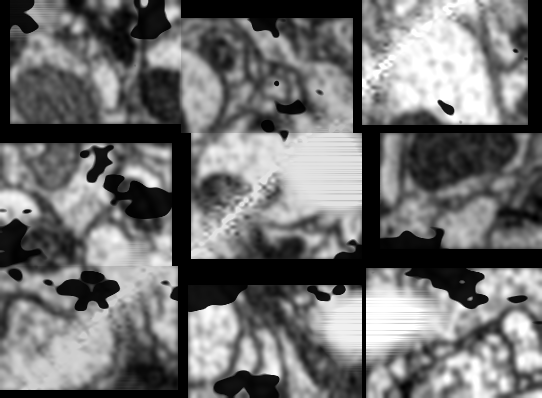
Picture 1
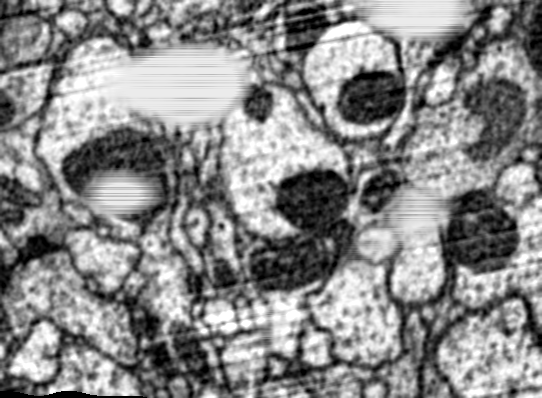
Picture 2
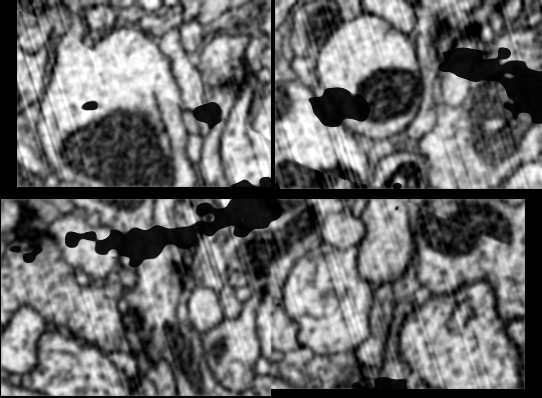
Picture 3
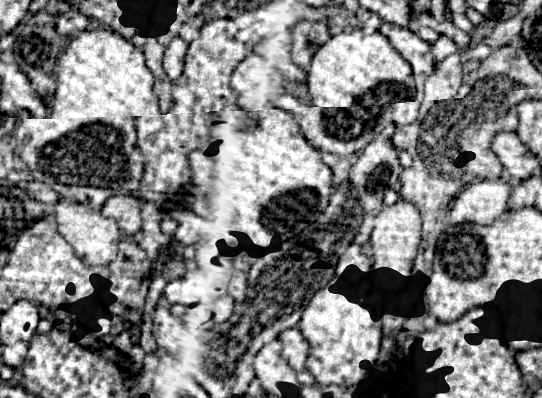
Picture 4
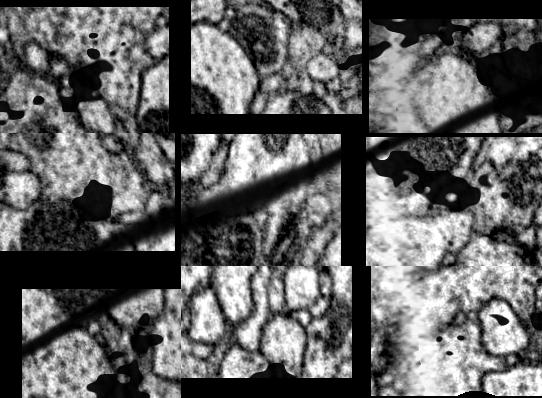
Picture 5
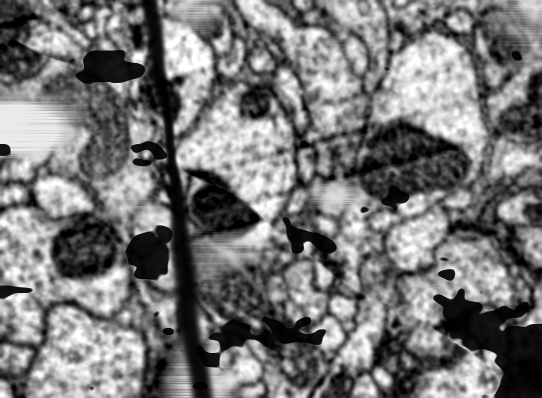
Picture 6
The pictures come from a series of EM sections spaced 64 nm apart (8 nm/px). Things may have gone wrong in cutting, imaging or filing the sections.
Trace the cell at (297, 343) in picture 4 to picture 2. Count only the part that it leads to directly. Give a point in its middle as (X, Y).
(314, 353)

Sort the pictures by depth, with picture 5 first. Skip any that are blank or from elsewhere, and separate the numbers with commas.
5, 2, 3, 1, 6, 4

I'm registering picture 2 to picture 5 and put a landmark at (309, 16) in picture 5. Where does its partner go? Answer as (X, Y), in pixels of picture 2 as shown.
(250, 9)

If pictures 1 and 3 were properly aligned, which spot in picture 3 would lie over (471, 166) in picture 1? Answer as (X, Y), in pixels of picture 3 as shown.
(99, 171)

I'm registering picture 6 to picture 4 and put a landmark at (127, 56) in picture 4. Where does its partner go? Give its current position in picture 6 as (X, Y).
(407, 59)

